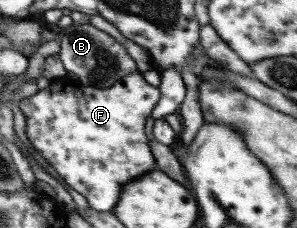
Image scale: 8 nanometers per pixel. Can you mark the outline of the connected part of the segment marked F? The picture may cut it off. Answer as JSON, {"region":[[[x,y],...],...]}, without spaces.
{"region":[[[139,71],[125,75],[106,89],[83,86],[62,76],[34,95],[20,100],[17,108],[24,115],[24,133],[32,149],[54,169],[68,187],[86,199],[90,209],[110,212],[116,205],[124,181],[146,173],[146,169],[154,169],[154,159],[144,136],[144,123],[146,117],[151,115],[158,98],[159,89],[148,85]]]}

